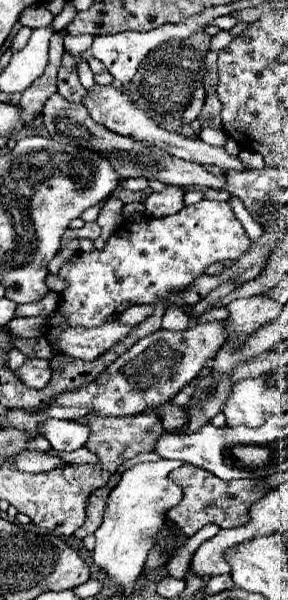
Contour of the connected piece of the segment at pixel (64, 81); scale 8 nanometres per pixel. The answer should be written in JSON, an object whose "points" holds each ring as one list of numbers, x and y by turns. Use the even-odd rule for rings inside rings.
{"points":[[69,57,69,59,63,59,65,67,59,69,57,87,59,87,59,93,61,93,67,101,71,101,71,97,73,97,75,103,83,103,83,99,85,99,85,95,87,95,87,89,79,83,79,77,77,77,75,73,71,73,71,71,73,71,73,65,75,65,75,63,71,63,71,61,73,61,71,57]]}

